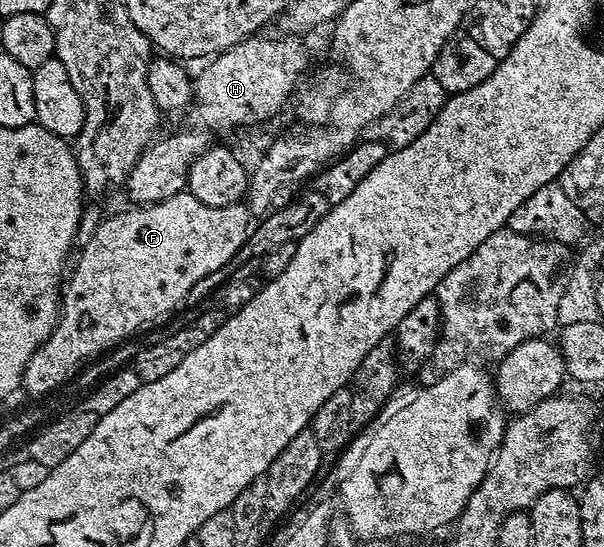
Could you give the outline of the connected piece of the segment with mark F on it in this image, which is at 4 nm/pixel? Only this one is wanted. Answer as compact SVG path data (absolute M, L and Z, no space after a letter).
M187 191L170 195L170 199L162 199L153 205L128 207L125 213L116 213L113 217L107 216L101 220L93 238L79 250L80 258L76 266L75 261L71 266L70 276L62 289L56 330L26 362L23 392L28 392L32 397L44 397L54 392L75 375L79 365L86 364L91 357L114 348L131 333L166 316L176 304L180 305L185 300L187 293L199 280L218 271L242 247L250 234L248 221L250 214L247 204L206 207L206 203L198 203L198 199L194 199L194 195Z

